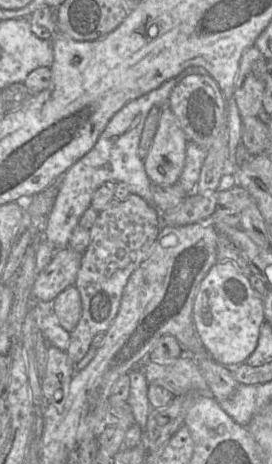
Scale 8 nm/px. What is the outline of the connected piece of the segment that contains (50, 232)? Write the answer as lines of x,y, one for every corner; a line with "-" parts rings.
190,66
158,88
125,104
110,119
93,148
63,174
59,192
43,230
43,239
54,251
68,247
72,231
90,206
93,193
106,181
124,182
128,185
130,193
139,195
150,205
154,205
152,182
146,174
144,160
138,155
145,120
153,106
168,104
170,93
180,80
188,75
202,73
207,72
203,68

